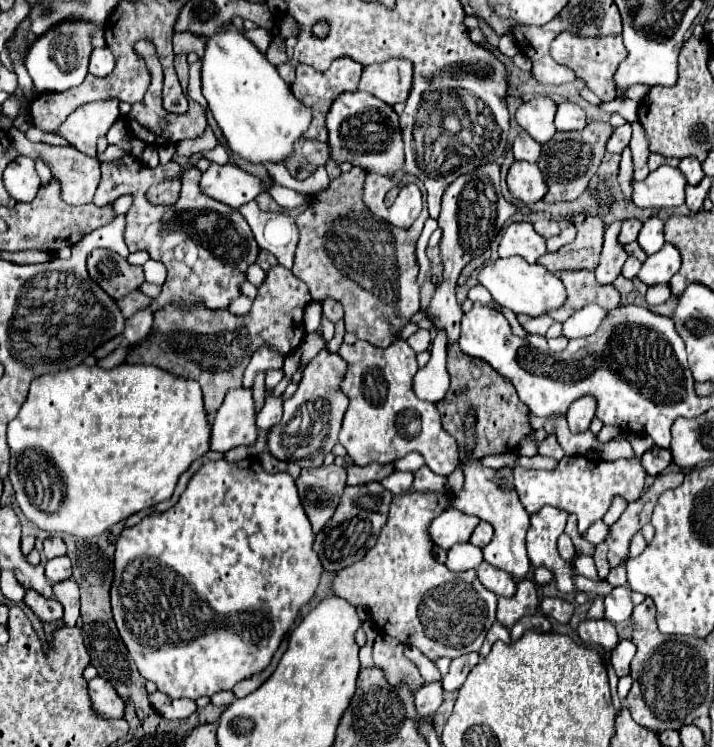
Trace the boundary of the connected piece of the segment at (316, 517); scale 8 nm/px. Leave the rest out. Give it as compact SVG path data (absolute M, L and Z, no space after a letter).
M338 465L302 469L300 477L296 479L296 487L302 507L316 533L330 521L340 503L342 491L346 487L346 469Z

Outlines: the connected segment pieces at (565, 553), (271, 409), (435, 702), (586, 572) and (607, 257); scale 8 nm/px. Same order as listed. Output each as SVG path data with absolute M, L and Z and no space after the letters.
M562 533L562 535L558 537L557 548L560 553L560 556L565 561L567 562L573 561L576 551L573 542L570 539L570 537L568 537L568 535L564 535L564 533Z
M266 391L266 403L256 417L256 425L258 425L258 429L270 431L270 427L274 427L280 419L282 419L282 399L272 397L270 391Z
M432 681L432 683L424 683L422 687L418 687L420 691L414 693L414 699L416 699L416 707L418 707L418 713L420 715L434 715L436 709L442 705L442 695L444 695L444 689L442 689L442 683L440 681Z
M586 555L576 557L576 559L574 559L574 567L576 567L578 575L584 575L584 577L588 577L588 579L592 579L592 581L602 581L602 579L598 577L598 571L596 571L596 565L594 565L594 559L592 559L592 557L586 557Z
M622 221L610 223L606 227L606 233L604 233L604 249L602 249L602 255L600 255L600 265L594 271L598 283L602 283L602 285L612 283L620 275L622 265L628 259L622 243L618 243L620 227L622 227Z

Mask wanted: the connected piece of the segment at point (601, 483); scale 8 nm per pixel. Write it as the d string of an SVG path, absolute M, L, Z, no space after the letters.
M574 455L574 457L562 457L558 465L550 471L516 467L516 489L524 509L530 515L534 515L534 511L540 511L544 505L566 509L578 515L580 533L584 533L594 521L604 517L614 495L622 495L626 501L636 501L642 495L644 483L646 483L646 471L640 465L638 457L616 459L616 461L602 461L602 459L594 461L584 455Z

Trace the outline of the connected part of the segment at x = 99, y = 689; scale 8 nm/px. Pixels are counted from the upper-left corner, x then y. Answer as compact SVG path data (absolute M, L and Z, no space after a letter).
M94 677L88 683L88 695L92 701L92 707L98 717L102 719L124 719L124 701L114 691L114 687L102 679Z

